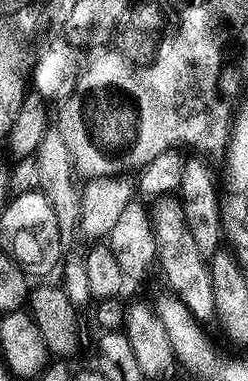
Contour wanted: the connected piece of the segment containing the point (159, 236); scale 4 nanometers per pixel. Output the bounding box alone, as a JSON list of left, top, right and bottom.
[150,194,214,322]

